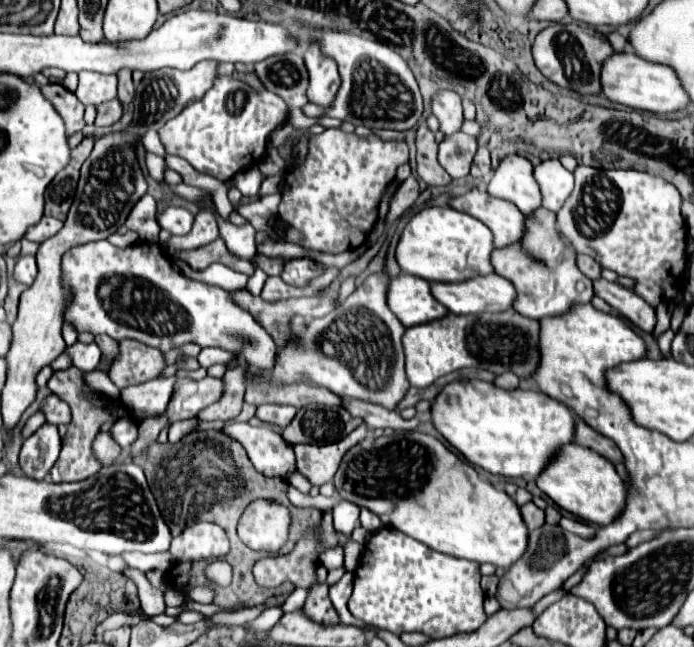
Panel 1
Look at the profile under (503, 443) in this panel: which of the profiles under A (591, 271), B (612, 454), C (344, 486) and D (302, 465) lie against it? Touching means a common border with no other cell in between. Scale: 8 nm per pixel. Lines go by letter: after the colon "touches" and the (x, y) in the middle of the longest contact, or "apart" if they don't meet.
A: apart
B: touches (574, 428)
C: touches (466, 460)
D: apart

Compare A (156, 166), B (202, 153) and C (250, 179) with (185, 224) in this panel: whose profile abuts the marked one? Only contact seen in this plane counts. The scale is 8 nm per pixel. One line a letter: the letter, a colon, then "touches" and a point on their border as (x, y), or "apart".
A: apart
B: apart
C: apart

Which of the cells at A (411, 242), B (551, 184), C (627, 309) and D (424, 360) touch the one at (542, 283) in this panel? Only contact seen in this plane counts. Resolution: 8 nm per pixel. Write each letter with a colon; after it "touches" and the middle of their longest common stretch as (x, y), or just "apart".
A: touches (490, 260)
B: touches (548, 209)
C: touches (592, 288)
D: touches (524, 315)

